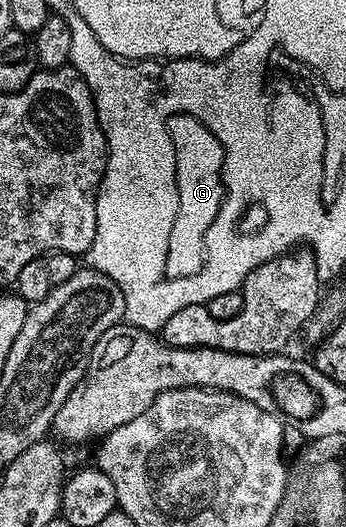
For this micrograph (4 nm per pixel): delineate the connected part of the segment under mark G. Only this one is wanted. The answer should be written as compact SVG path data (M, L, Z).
M176 117L170 123L176 139L178 149L178 171L180 171L180 185L182 185L182 213L178 215L178 221L174 225L172 233L172 248L178 249L182 243L194 243L190 256L177 256L176 265L168 264L168 273L162 275L164 281L171 283L173 279L189 277L203 270L202 262L206 259L206 250L210 251L212 244L207 240L210 229L218 221L228 197L226 191L230 185L224 185L222 181L222 167L216 175L216 169L220 165L220 149L216 141L210 137L210 133L198 125L196 121L188 117Z

